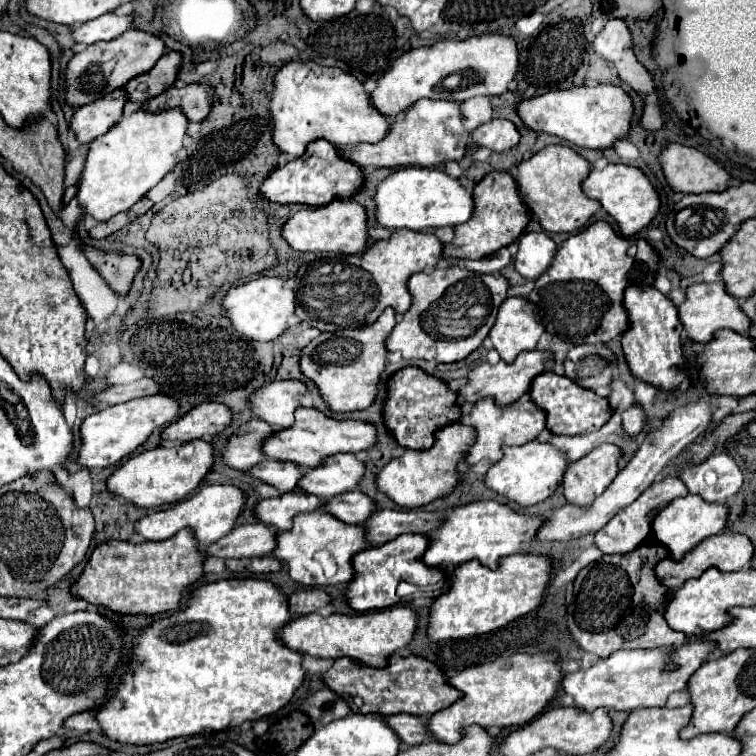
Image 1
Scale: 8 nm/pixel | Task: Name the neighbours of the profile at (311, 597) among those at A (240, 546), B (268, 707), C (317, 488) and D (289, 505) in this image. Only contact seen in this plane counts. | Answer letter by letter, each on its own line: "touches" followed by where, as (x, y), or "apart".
A: apart
B: touches (289, 605)
C: apart
D: apart

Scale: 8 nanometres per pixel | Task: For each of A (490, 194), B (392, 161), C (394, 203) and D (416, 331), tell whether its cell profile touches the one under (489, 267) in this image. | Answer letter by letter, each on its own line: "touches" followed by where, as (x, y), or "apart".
A: touches (484, 255)
B: apart
C: apart
D: touches (478, 272)

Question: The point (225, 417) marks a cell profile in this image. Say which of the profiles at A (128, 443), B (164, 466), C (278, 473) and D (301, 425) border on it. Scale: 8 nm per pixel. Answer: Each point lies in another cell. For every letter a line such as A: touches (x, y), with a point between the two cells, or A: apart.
A: touches (172, 422)
B: touches (197, 439)
C: apart
D: apart

